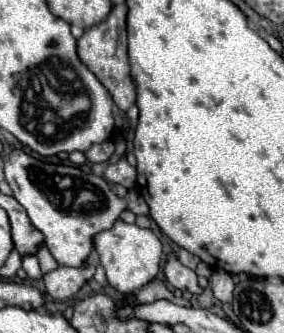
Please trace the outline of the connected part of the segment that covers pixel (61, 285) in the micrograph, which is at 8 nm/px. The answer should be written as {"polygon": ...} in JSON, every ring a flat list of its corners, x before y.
{"polygon":[[95,264,81,266,81,268,69,268,69,266,59,266,57,270,51,270,43,276,45,290,57,300,67,300,79,292,83,282,93,278]]}

